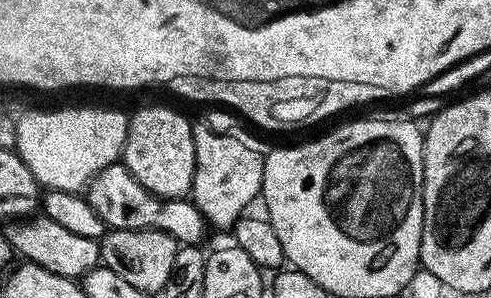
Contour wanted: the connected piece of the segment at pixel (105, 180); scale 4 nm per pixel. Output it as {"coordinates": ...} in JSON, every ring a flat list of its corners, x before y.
{"coordinates":[[122,162,106,166,89,182,86,199,108,230,158,230,170,234,181,245,199,245,206,229,204,215,191,199,163,200,150,194,150,190,146,190,146,186,142,186]]}

